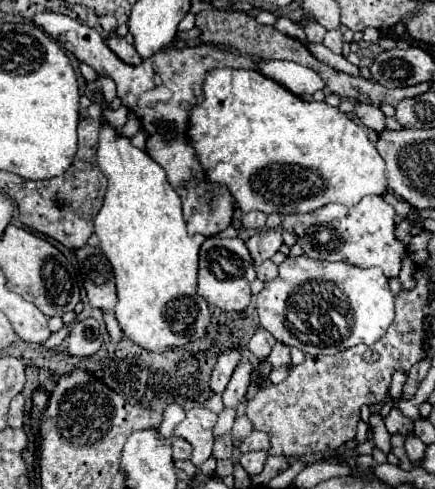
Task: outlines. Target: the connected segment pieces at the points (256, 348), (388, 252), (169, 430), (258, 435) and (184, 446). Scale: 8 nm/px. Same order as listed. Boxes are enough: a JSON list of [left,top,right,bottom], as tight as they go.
[[249,328,275,360],[283,196,407,280],[159,402,185,438],[239,432,269,454],[173,438,191,460]]

